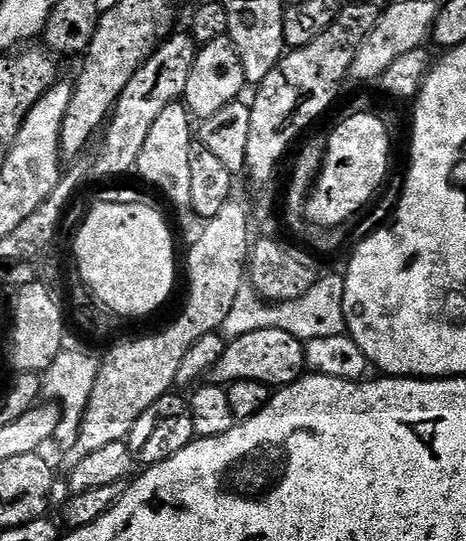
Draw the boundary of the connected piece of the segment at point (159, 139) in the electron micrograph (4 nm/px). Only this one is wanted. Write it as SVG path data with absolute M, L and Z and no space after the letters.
M183 103L166 106L166 110L158 114L158 122L150 126L146 146L142 146L142 154L138 154L134 169L135 175L138 174L146 183L153 184L170 203L185 209L190 205L190 158L194 147L192 124L194 125L193 117Z

